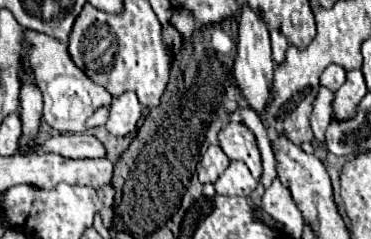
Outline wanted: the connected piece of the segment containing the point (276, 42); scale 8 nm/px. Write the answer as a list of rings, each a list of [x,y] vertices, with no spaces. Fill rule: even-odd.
[[[271,29],[271,47],[273,47],[275,63],[281,63],[285,59],[285,51],[289,47],[289,43],[287,43],[287,39],[285,39],[285,35],[281,31]]]

